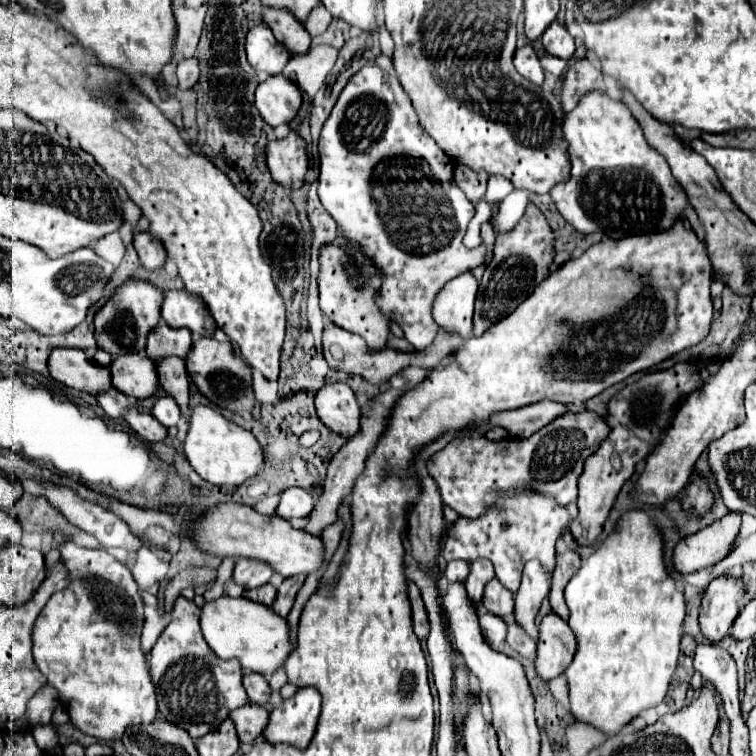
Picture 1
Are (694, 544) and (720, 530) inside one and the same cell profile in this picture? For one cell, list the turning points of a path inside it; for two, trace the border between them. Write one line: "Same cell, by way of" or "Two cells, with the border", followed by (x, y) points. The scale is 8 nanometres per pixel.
Same cell, by way of (708, 543)

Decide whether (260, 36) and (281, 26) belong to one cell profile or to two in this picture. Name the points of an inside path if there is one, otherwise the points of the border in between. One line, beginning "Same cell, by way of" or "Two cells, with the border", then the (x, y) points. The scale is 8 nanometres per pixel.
Two cells, with the border (264, 24), (271, 28), (275, 39), (283, 47), (286, 47), (292, 55)

